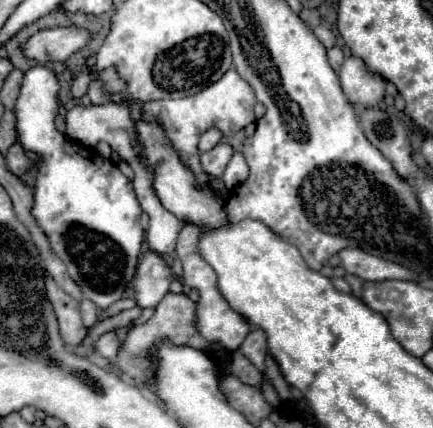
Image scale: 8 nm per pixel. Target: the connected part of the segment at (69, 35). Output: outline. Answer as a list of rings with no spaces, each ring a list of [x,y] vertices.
[[[47,28],[39,30],[21,46],[25,58],[45,62],[65,62],[71,54],[87,46],[91,34],[85,28]]]

